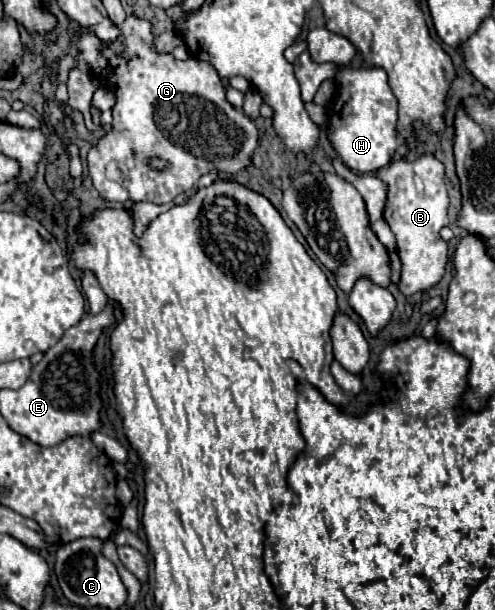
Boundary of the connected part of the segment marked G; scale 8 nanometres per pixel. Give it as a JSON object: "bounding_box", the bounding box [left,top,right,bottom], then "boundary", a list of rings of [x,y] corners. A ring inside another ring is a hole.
{"bounding_box":[76,16,258,204],"boundary":[[[134,16],[126,18],[120,26],[122,38],[116,44],[104,44],[92,36],[92,32],[82,34],[76,44],[80,54],[76,58],[76,66],[86,70],[92,64],[106,64],[102,70],[102,78],[108,82],[110,90],[114,84],[116,106],[112,110],[112,130],[94,146],[88,154],[88,172],[92,182],[96,180],[96,190],[102,198],[112,202],[152,202],[152,204],[172,204],[172,200],[188,192],[200,176],[216,170],[218,176],[236,176],[242,170],[252,166],[254,150],[258,148],[258,128],[244,112],[238,112],[224,96],[224,84],[216,72],[216,68],[208,62],[188,58],[176,60],[172,54],[156,54],[152,48],[152,32],[146,20],[138,20]],[[148,156],[162,156],[170,162],[168,172],[156,172],[146,166]]]}

